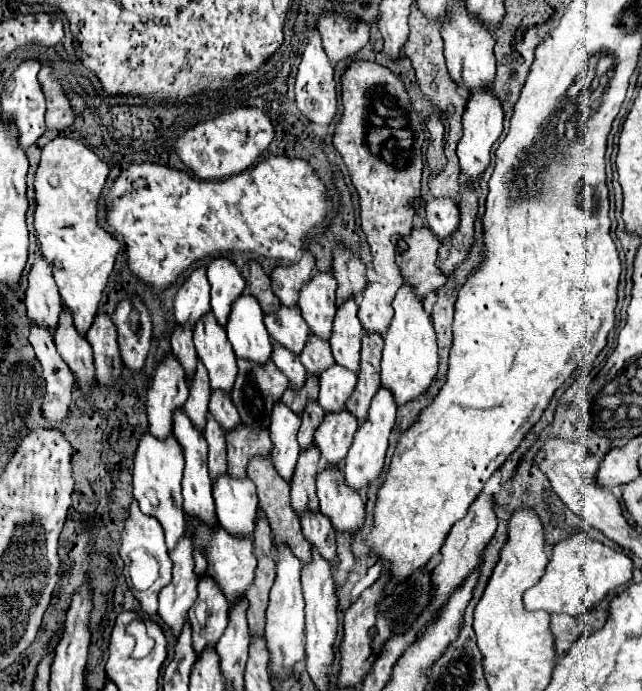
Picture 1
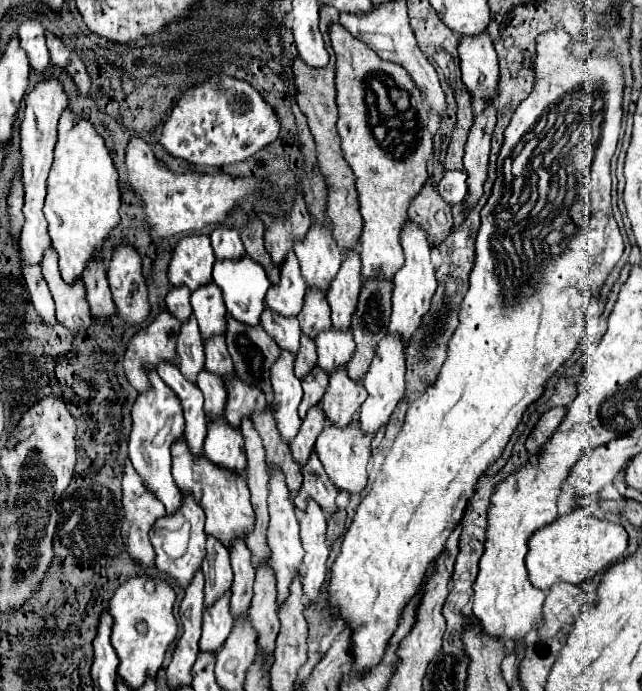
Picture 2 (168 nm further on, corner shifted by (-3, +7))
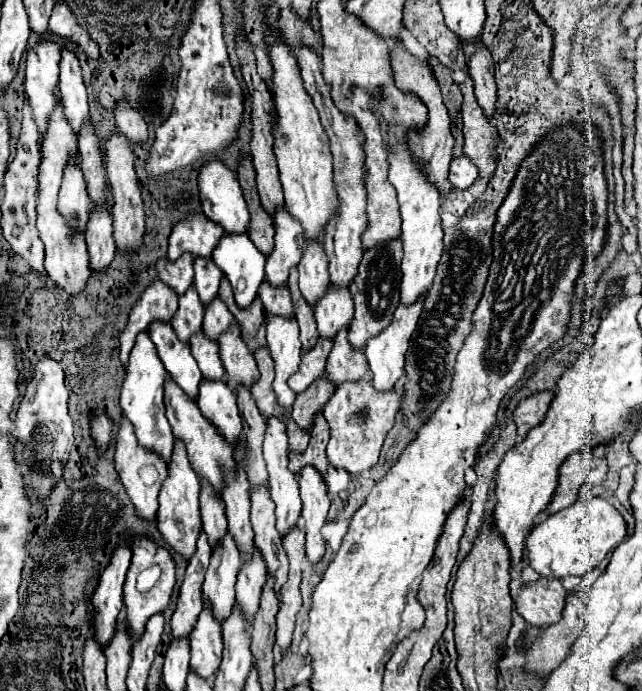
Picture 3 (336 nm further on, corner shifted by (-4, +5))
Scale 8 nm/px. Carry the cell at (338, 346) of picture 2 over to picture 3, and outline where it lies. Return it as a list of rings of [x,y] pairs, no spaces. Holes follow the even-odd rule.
[[[330,283],[328,295],[324,295],[320,303],[316,303],[314,313],[316,313],[320,337],[334,339],[342,327],[350,325],[354,315],[354,303],[348,287],[340,287],[340,291],[336,291],[336,287],[332,287]]]

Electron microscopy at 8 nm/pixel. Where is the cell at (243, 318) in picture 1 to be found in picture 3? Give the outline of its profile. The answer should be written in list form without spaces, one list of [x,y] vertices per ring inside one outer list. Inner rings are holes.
[[[248,231],[240,235],[224,235],[216,245],[216,251],[212,251],[212,259],[232,283],[236,303],[248,307],[264,281],[266,263],[266,257],[260,255],[252,239],[248,239]]]

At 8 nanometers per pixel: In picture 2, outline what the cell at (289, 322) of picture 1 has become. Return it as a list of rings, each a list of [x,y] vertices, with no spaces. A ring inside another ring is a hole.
[[[289,253],[285,263],[281,265],[281,281],[277,287],[269,287],[265,303],[275,313],[291,317],[291,315],[299,315],[299,309],[303,309],[305,293],[307,293],[307,285],[301,277],[299,261],[295,253]]]

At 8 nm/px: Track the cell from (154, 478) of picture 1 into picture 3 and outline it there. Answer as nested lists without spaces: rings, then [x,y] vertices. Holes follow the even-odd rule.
[[[142,331],[136,337],[134,349],[130,351],[130,359],[124,367],[124,383],[120,393],[120,407],[124,415],[132,421],[136,429],[136,437],[140,445],[144,445],[150,451],[160,453],[166,461],[170,461],[172,447],[174,447],[174,435],[168,427],[168,419],[164,415],[164,379],[168,371],[164,371],[164,365],[160,363],[160,357],[156,355],[156,347],[152,347],[152,341],[148,339],[148,331]]]

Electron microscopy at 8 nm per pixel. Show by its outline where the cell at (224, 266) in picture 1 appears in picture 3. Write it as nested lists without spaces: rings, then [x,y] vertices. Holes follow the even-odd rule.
[[[212,159],[208,163],[204,163],[198,171],[198,189],[200,189],[200,201],[202,201],[202,211],[216,223],[220,223],[224,227],[226,233],[244,233],[248,229],[248,209],[246,209],[246,201],[240,189],[240,183],[236,179],[236,173],[232,169],[228,169],[222,161]]]

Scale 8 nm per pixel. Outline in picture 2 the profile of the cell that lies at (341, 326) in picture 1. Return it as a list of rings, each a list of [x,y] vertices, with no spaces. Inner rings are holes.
[[[357,247],[351,253],[347,253],[347,257],[343,259],[341,269],[327,293],[327,301],[331,305],[333,329],[351,329],[351,317],[355,313],[359,289],[363,285],[359,269],[361,269],[361,261]]]

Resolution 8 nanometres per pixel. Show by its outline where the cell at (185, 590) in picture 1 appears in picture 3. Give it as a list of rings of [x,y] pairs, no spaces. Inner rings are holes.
[[[180,439],[174,441],[176,447],[172,451],[172,463],[168,463],[168,475],[164,479],[164,489],[160,491],[160,509],[158,509],[158,529],[164,535],[164,541],[170,549],[182,553],[186,559],[196,551],[196,539],[200,533],[200,481],[192,465],[188,463],[188,455],[184,453],[184,443]]]

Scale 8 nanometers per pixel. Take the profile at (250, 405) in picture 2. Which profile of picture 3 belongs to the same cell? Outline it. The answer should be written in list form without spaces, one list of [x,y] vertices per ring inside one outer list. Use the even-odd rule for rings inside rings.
[[[232,323],[224,335],[220,335],[220,359],[226,369],[226,383],[236,391],[240,383],[246,387],[252,387],[258,379],[258,367],[254,361],[254,355],[244,347],[244,341],[240,339],[240,327]]]

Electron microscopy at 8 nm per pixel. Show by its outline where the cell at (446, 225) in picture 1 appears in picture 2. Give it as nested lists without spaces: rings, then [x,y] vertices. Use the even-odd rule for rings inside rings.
[[[445,171],[443,179],[437,183],[439,195],[443,195],[443,201],[447,201],[449,205],[461,203],[467,195],[465,179],[467,179],[465,171]]]

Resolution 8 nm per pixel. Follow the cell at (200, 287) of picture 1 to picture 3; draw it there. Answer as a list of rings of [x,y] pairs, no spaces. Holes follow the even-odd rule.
[[[190,213],[174,225],[170,233],[168,257],[176,261],[186,251],[194,257],[210,257],[222,235],[224,229],[218,223],[212,223],[204,213]]]

